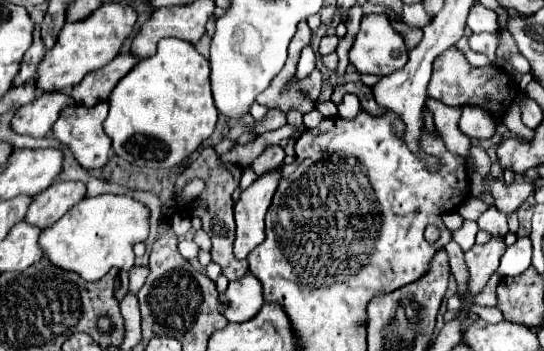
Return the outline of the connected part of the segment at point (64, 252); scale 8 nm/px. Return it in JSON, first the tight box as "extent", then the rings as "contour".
{"extent":[39,195,149,281],"contour":[[[97,195],[85,197],[71,207],[55,225],[47,227],[39,245],[43,255],[55,267],[73,271],[85,281],[99,281],[111,267],[129,271],[133,267],[133,245],[149,235],[149,209],[127,195]]]}

